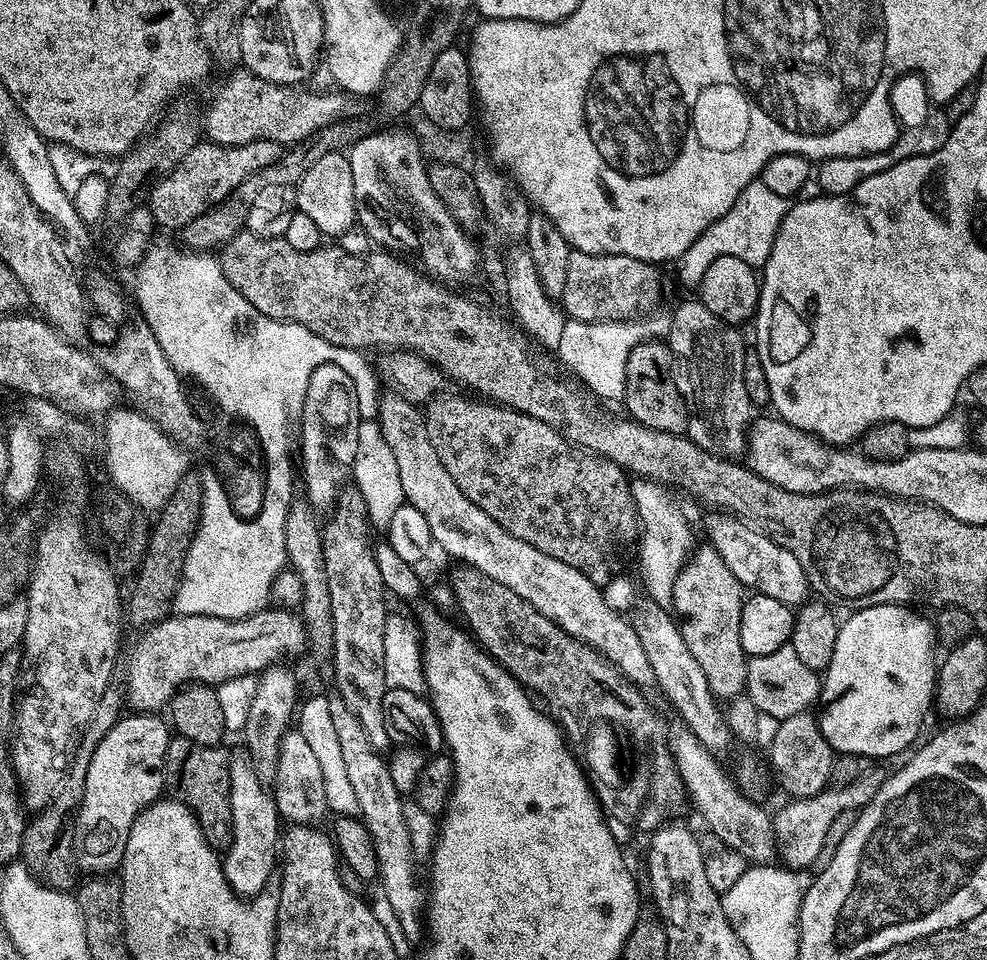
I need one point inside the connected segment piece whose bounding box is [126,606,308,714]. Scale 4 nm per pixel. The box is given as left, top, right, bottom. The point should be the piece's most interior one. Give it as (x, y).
(173, 653)

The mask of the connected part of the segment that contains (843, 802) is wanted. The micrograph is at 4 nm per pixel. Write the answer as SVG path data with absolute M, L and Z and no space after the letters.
M876 764L848 786L827 788L818 795L791 799L788 802L790 804L780 813L776 812L773 819L779 859L794 870L811 869L814 858L818 858L818 850L822 850L822 842L826 842L826 830L830 830L830 822L834 822L834 818L838 818L838 814L842 814L844 810L858 810L868 805L875 794L878 794L887 777L888 770Z

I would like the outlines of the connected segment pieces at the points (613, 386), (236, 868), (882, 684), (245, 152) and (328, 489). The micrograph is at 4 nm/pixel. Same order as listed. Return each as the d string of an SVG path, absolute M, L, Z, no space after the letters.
M637 318L606 323L582 323L568 320L562 330L556 356L568 366L596 396L604 400L623 401L625 394L625 370L630 350L651 339L652 328L648 320Z
M260 785L255 787L239 786L236 793L230 794L230 806L232 807L232 844L227 852L223 853L222 862L228 866L224 873L225 879L232 876L227 884L230 888L236 884L231 891L240 891L235 895L240 898L251 898L260 895L256 888L262 893L266 886L266 880L274 876L272 866L278 860L278 832L276 836L276 822L278 815L273 793L262 790Z
M902 604L870 606L853 611L853 616L840 624L834 658L830 658L818 699L820 704L824 703L824 709L818 712L818 723L833 753L873 758L896 756L899 752L907 753L917 743L916 735L928 716L928 708L930 712L934 704L938 660L932 657L933 621L923 620L916 612L919 611Z
M251 140L245 144L197 143L174 171L155 181L150 193L150 216L152 214L164 228L182 230L194 222L198 214L206 214L206 210L221 204L239 184L245 183L254 173L279 163L282 160L280 152L281 144L269 140Z
M323 364L310 374L304 410L298 421L298 452L304 455L304 484L313 505L328 504L336 491L349 483L355 462L358 428L361 422L354 382L346 370Z

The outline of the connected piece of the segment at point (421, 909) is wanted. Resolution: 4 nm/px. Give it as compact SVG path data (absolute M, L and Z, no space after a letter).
M332 700L334 726L338 730L338 742L342 746L342 762L346 766L346 775L350 777L350 786L354 790L354 798L359 819L367 826L375 853L379 860L378 882L382 884L382 898L390 904L394 916L398 918L402 932L410 944L416 944L424 935L424 913L428 905L428 890L418 880L414 860L412 858L411 827L404 814L402 794L394 786L390 778L390 770L385 757L377 749L370 746L370 738L360 729L360 723L351 715L345 714L343 700Z

